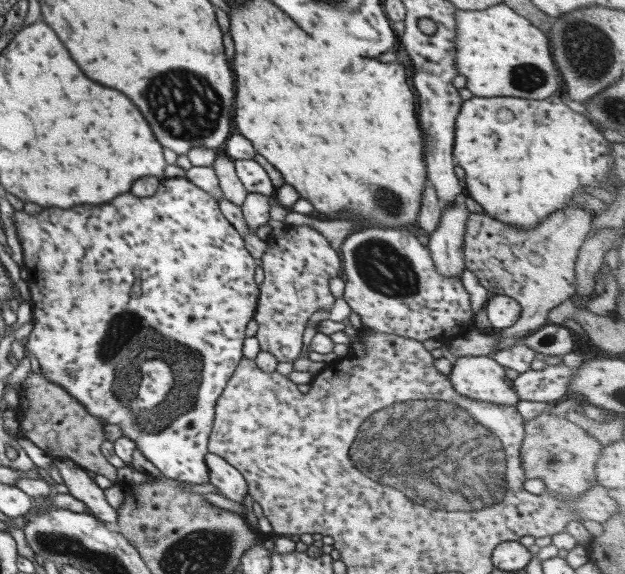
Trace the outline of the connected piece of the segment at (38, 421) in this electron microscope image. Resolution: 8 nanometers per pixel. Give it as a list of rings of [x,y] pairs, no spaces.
[[[27,373],[20,384],[18,405],[16,406],[18,431],[45,453],[53,458],[66,458],[77,466],[101,475],[110,482],[116,483],[115,469],[100,452],[104,442],[103,424],[97,417],[89,415],[81,403],[77,403],[72,395],[63,391],[59,385],[43,379],[40,373]]]

